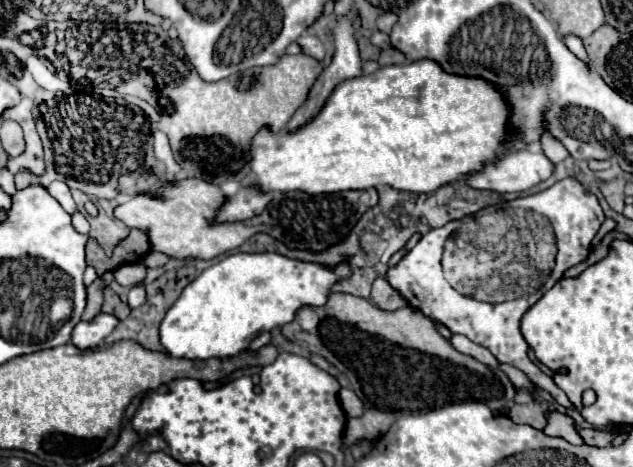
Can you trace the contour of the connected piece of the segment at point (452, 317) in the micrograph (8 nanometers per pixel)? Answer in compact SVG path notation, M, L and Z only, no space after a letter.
M450 221L440 229L432 229L428 231L412 251L408 251L402 261L392 267L386 273L386 279L390 281L390 285L400 291L400 295L416 309L420 309L426 317L430 317L432 321L440 321L444 323L452 333L460 333L466 335L470 341L486 347L500 363L508 363L514 365L516 369L520 369L522 373L526 373L530 377L530 381L534 385L538 385L540 389L548 391L556 403L560 403L566 409L574 409L574 405L570 403L570 399L566 397L566 393L552 381L552 377L544 375L530 359L528 359L528 343L524 341L522 333L520 333L520 319L522 315L540 299L542 291L528 295L524 299L514 299L514 301L504 301L504 303L482 303L476 301L472 297L460 295L454 287L450 287L450 283L444 279L442 271L440 271L440 255L442 255L442 247L444 241L452 235L452 231L456 231L460 223Z

